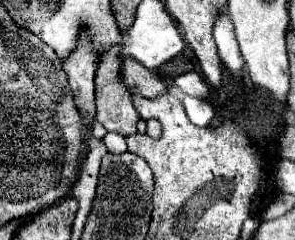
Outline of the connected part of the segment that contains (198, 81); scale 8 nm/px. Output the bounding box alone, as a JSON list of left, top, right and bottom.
[174,73,208,97]

